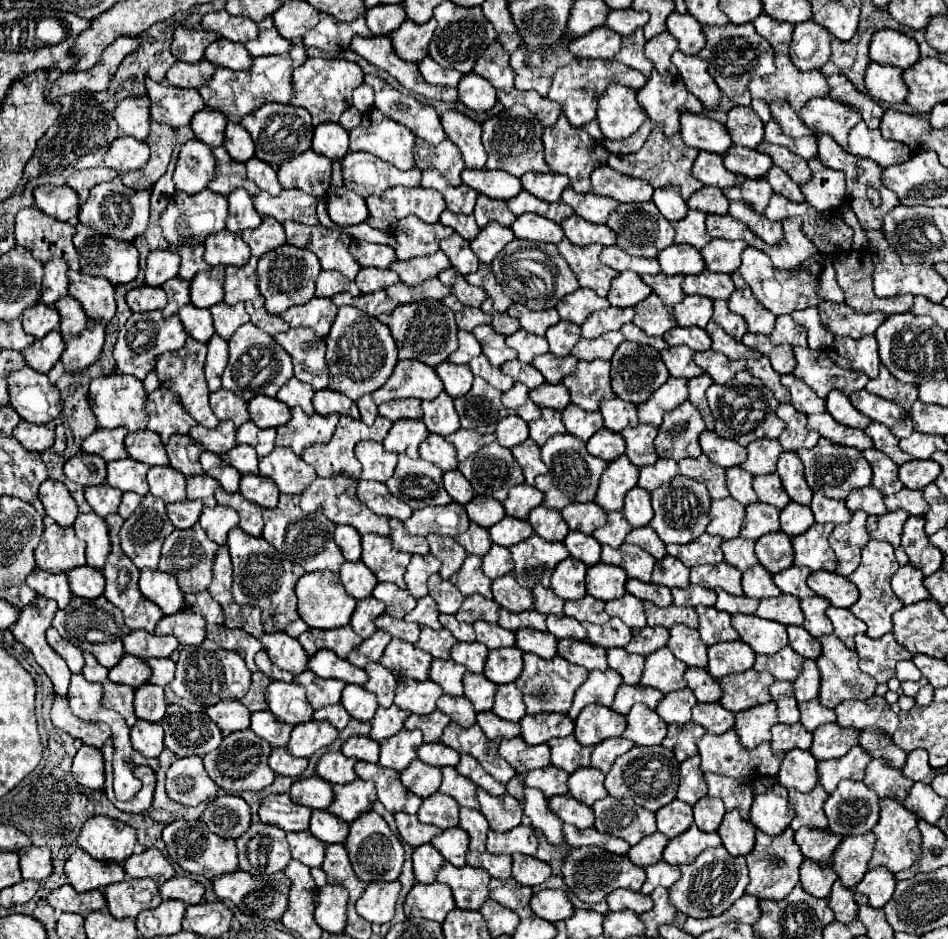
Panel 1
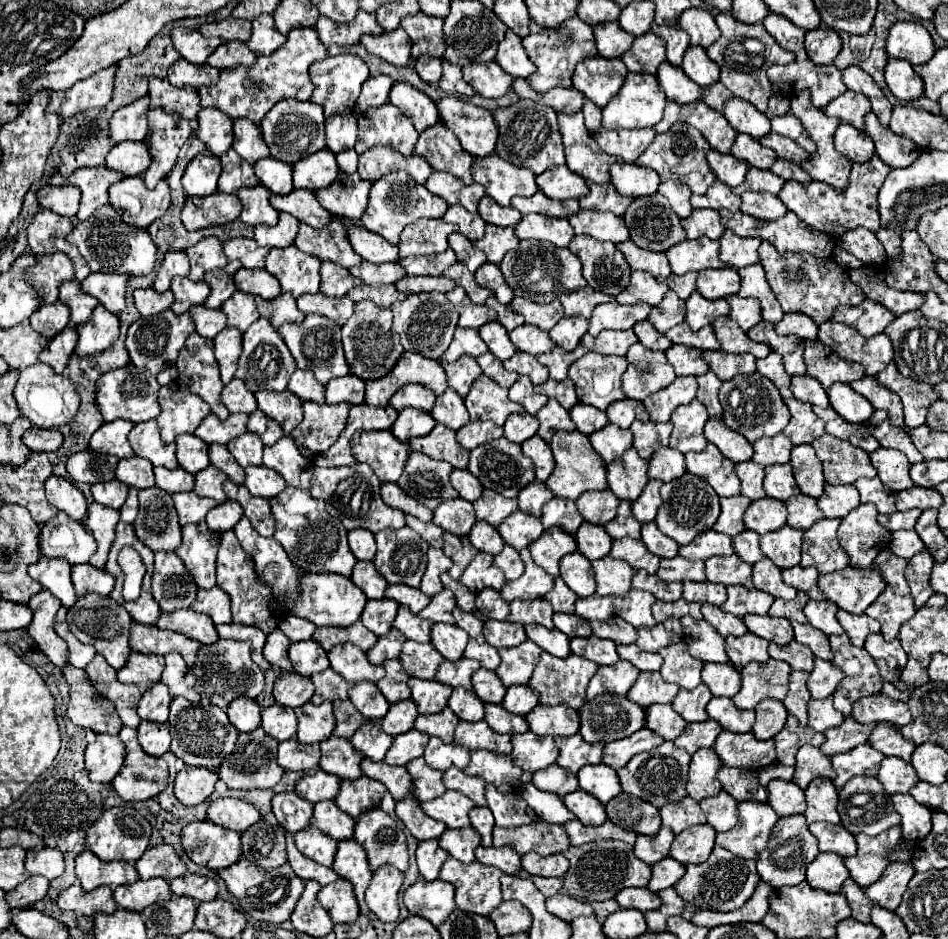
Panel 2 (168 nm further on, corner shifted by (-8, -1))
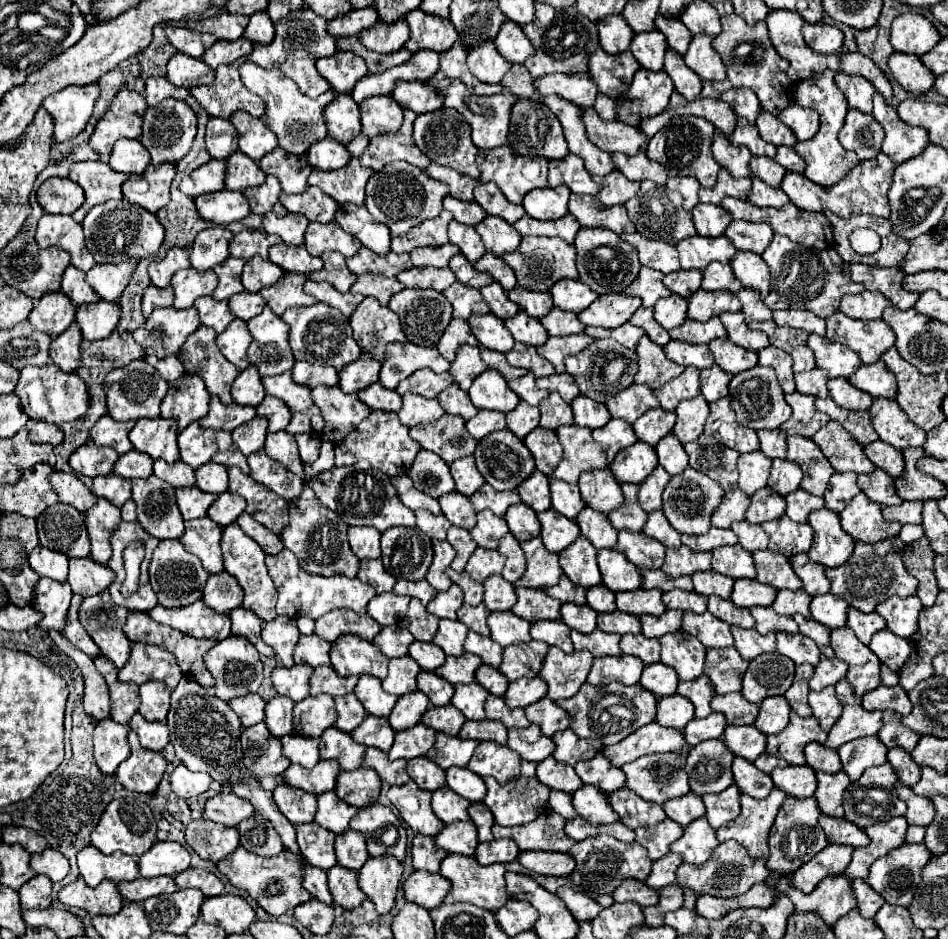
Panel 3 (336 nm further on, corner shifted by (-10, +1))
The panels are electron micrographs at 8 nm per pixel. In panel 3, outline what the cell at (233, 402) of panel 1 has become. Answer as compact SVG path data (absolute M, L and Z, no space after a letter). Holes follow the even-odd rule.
M248 366L238 374L232 384L232 398L240 406L258 406L264 400L264 386L254 366Z

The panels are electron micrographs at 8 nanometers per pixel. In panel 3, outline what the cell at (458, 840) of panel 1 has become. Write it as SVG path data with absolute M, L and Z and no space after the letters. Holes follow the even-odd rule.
M454 822L448 824L438 836L436 844L444 848L446 852L462 854L462 856L474 856L478 846L478 832L472 822Z

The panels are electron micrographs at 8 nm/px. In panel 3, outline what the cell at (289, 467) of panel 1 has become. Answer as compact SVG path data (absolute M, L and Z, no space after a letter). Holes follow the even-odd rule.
M284 430L276 432L276 434L268 434L264 450L266 450L268 458L280 462L288 472L292 472L304 480L304 464L300 462L298 446L296 446L296 440L292 434L288 434Z

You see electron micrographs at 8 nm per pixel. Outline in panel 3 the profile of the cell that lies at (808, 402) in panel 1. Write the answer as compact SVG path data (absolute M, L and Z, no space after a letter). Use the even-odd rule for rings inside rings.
M814 368L812 372L800 372L794 376L794 380L796 380L796 390L802 394L808 394L814 398L826 398L828 396L828 388L826 388L828 376L824 370Z

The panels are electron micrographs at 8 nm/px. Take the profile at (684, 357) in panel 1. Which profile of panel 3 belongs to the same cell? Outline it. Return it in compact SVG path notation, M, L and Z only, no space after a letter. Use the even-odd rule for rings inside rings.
M670 340L664 346L664 354L668 360L680 364L680 366L696 366L698 370L704 370L708 366L714 366L714 358L708 350L708 346L688 344L680 340Z

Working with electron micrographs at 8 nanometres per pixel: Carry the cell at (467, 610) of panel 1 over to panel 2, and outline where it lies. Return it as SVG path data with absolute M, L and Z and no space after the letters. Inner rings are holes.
M486 588L478 594L476 598L476 608L474 614L480 620L508 620L510 614L510 604L500 596L498 590Z

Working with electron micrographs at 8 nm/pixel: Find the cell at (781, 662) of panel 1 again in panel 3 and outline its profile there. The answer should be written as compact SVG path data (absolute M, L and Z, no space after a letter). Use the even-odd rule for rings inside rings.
M778 632L776 638L778 638L776 640L778 652L782 656L788 656L794 664L816 666L816 662L820 660L820 650L810 638L802 636L802 634L784 634L784 632Z

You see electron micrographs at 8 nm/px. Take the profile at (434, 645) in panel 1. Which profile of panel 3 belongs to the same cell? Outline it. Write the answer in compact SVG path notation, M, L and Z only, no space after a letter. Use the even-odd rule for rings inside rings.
M440 620L434 644L438 644L446 652L446 656L460 656L464 652L466 634L468 628L460 620Z

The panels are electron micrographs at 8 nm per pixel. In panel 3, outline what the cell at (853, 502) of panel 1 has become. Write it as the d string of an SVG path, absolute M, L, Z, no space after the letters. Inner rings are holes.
M876 468L872 474L858 474L858 486L872 502L878 502L882 506L900 504L894 480L880 468Z

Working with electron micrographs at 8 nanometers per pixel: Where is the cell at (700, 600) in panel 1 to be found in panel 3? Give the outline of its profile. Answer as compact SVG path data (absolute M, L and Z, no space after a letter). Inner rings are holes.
M696 572L692 574L694 580L694 592L702 596L718 596L718 598L730 598L734 580L728 576L722 576L718 572Z

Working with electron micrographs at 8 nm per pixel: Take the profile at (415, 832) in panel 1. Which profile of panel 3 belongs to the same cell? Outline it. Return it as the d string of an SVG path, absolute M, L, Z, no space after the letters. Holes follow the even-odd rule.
M414 780L404 786L392 786L388 790L388 800L398 808L404 822L416 832L424 836L436 836L446 826L440 818L434 816L430 808L430 794L428 790L420 790Z

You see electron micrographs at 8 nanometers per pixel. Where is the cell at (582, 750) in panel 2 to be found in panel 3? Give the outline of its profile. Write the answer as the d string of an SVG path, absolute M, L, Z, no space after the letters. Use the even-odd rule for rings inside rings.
M572 730L556 732L552 740L556 742L556 750L552 756L558 762L570 764L570 766L576 766L576 762L580 760L590 760L594 758L596 752L602 750L602 744L598 740L582 740Z

